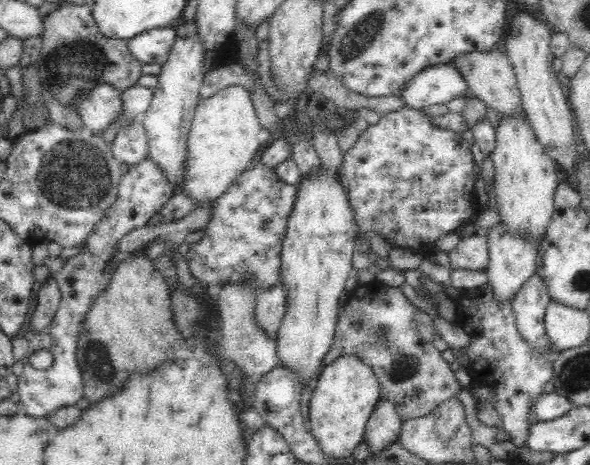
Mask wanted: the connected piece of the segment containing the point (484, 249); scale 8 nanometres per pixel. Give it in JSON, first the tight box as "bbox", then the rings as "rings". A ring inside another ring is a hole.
{"bbox":[447,233,489,269],"rings":[[[476,233],[463,237],[455,248],[447,253],[449,254],[452,267],[468,269],[487,268],[489,261],[487,237]]]}

